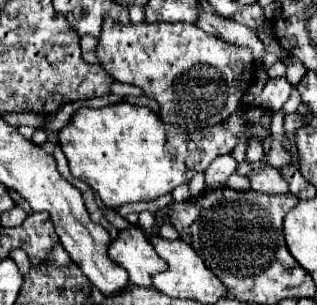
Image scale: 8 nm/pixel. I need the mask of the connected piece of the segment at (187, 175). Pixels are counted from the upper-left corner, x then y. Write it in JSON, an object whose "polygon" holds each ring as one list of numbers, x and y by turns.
{"polygon":[[117,103,101,109,85,107,73,113,67,129,59,131,59,145,67,157,71,175,85,181,101,197,105,207,119,209,125,203,153,201,171,193,177,185,189,183,215,157,231,153,239,137,265,139,269,125,269,111,247,109,233,113,219,125,189,133,185,127,163,123,149,107]]}

